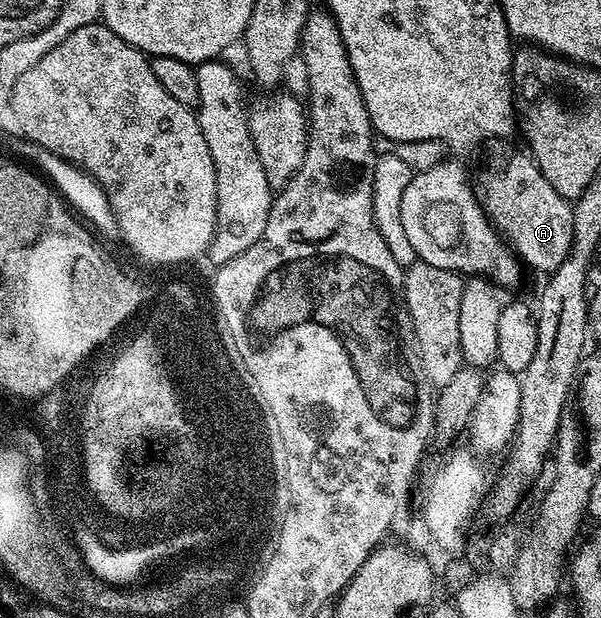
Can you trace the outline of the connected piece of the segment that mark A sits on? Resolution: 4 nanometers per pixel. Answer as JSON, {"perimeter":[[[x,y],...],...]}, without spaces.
{"perimeter":[[[525,152],[522,153],[510,153],[507,157],[496,158],[479,175],[478,181],[476,177],[476,192],[486,216],[508,242],[511,250],[527,266],[530,264],[532,270],[551,274],[556,267],[560,267],[560,263],[564,263],[564,259],[572,247],[572,239],[574,238],[572,215],[574,211],[571,202],[561,197],[552,187],[552,183],[548,183],[548,179],[544,179],[544,175],[538,170],[538,165],[533,157]]]}

